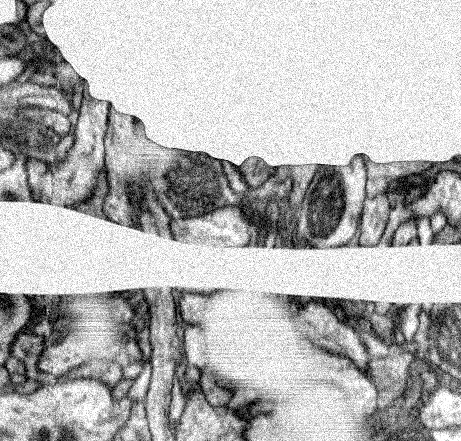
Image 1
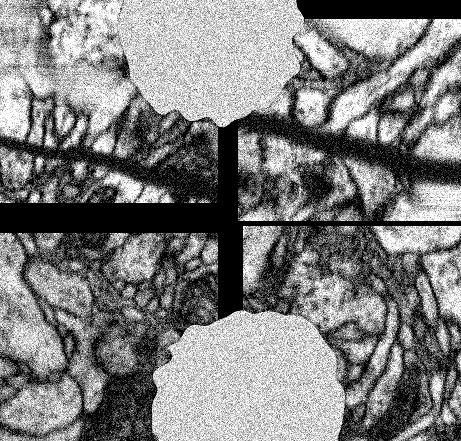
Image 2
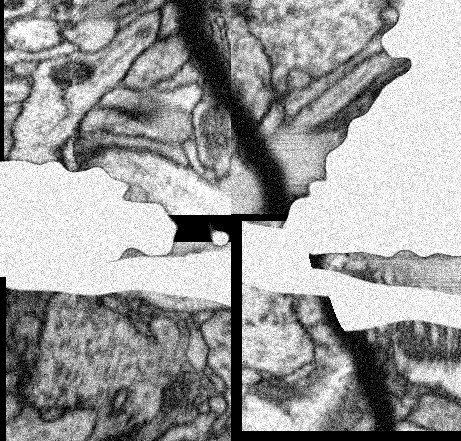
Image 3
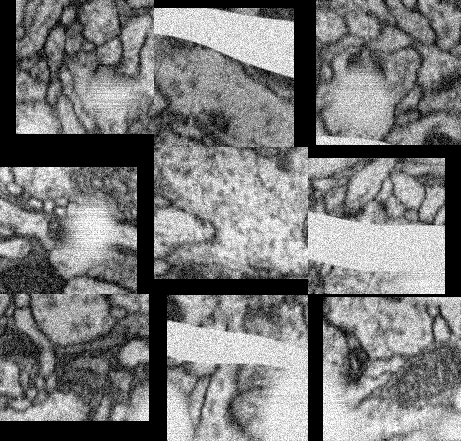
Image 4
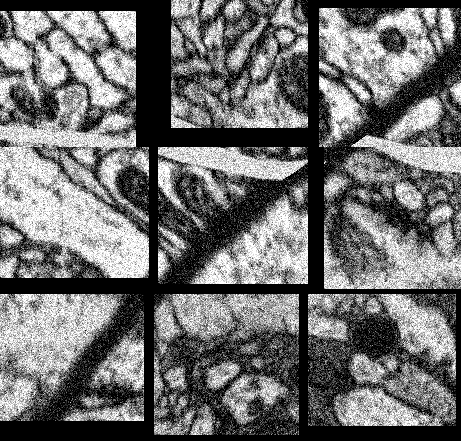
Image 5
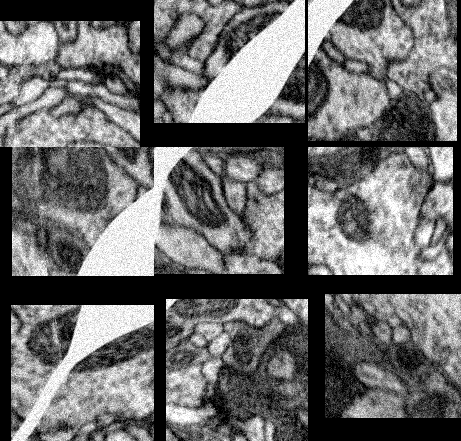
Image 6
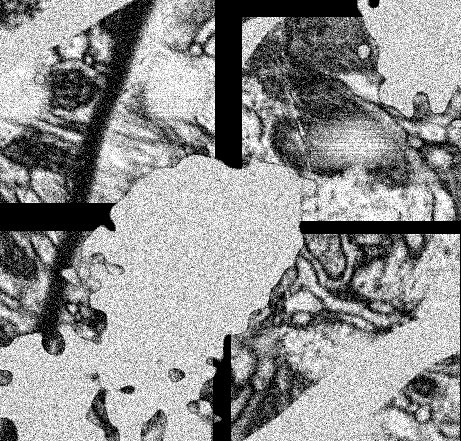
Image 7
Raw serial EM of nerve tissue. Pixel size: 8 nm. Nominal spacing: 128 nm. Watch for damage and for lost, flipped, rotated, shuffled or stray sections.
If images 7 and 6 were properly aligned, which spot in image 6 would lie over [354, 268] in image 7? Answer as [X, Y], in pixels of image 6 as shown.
[85, 42]

